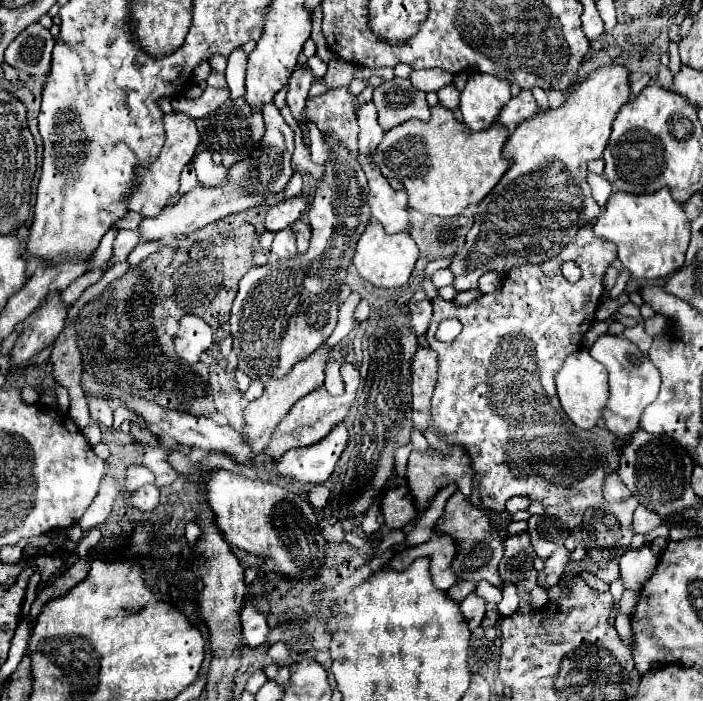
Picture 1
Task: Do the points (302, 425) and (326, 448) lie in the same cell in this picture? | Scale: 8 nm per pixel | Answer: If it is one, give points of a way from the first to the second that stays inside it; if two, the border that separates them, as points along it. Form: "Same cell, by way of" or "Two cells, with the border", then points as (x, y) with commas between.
Two cells, with the border (269, 462), (277, 461), (277, 459), (287, 454), (287, 451), (291, 449), (316, 445), (321, 439), (327, 438), (327, 435), (341, 423)

